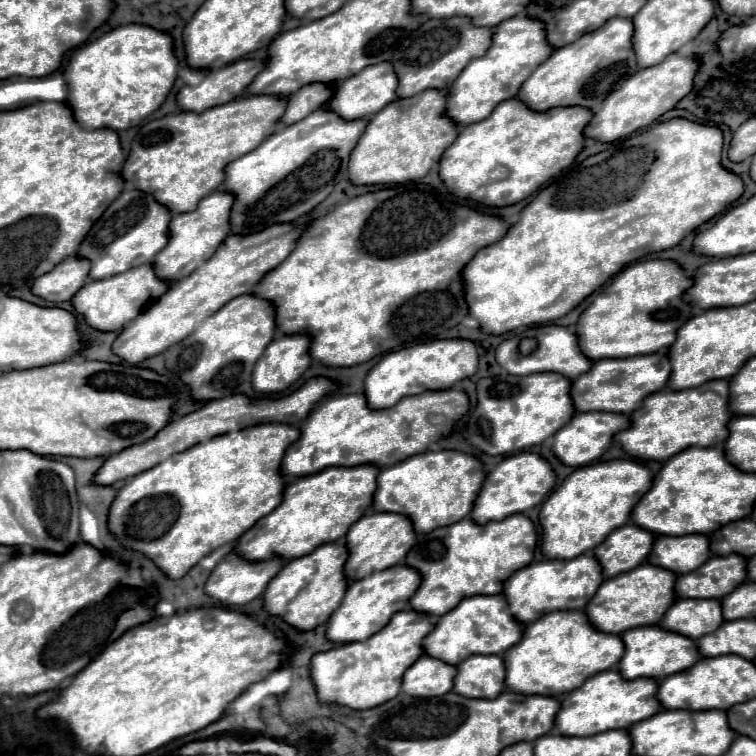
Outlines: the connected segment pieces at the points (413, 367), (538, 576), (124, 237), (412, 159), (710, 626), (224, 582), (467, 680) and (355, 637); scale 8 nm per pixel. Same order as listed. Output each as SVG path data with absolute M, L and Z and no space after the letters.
M439 339L399 351L391 351L379 359L379 363L365 377L365 399L371 409L393 407L407 395L419 395L425 391L443 391L453 383L473 377L477 371L477 349L465 339Z
M587 553L575 559L537 561L523 567L515 571L515 575L507 579L507 583L503 583L503 595L511 607L515 621L533 623L535 619L557 609L581 611L591 599L591 595L595 595L601 581L603 581L603 573L601 573L599 561L591 553Z
M125 189L111 207L95 221L95 227L87 233L87 239L83 239L77 257L91 261L91 279L107 279L113 275L119 275L127 269L151 263L155 255L167 245L167 223L171 221L171 213L167 207L157 203L151 195L137 191L137 189Z
M427 89L409 99L395 99L371 115L359 143L355 143L355 151L351 151L351 185L403 185L425 177L459 133L459 127L443 115L445 99L443 91Z
M677 599L657 627L671 627L689 639L699 639L723 623L721 605L717 599Z
M229 553L211 571L205 583L205 593L225 605L245 605L265 591L281 565L281 559L249 563Z
M473 655L459 663L453 691L469 699L495 699L503 691L503 659L499 655Z
M395 565L385 571L375 571L359 581L349 583L343 603L333 611L331 619L327 621L327 631L325 631L327 639L335 645L369 639L371 635L375 635L375 631L385 627L385 623L391 619L393 613L405 611L409 607L409 599L417 591L419 583L421 575L407 565Z

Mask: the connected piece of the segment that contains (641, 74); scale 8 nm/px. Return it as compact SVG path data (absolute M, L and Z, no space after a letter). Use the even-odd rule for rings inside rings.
M673 53L673 55L665 57L659 65L637 71L635 75L631 75L631 79L627 79L627 83L623 83L619 89L615 89L615 91L611 91L611 95L607 95L603 105L593 113L583 135L589 139L595 139L595 141L613 143L617 139L625 139L631 133L651 125L663 113L673 109L677 105L677 101L681 101L691 91L697 67L699 67L697 59L681 57L681 55Z

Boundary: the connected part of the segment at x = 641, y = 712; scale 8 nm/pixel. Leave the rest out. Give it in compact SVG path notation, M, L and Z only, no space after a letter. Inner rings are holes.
M617 669L601 671L589 677L581 687L571 691L561 699L561 709L555 715L555 729L561 735L597 735L609 729L627 729L629 725L649 719L661 705L655 699L657 683L653 679L633 679L625 681Z

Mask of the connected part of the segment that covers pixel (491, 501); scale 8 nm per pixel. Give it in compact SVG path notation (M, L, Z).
M529 451L509 455L493 471L485 475L485 481L473 503L471 519L475 523L489 523L489 521L505 519L515 513L523 513L535 505L541 505L543 499L553 489L553 485L555 485L555 473L541 455Z

